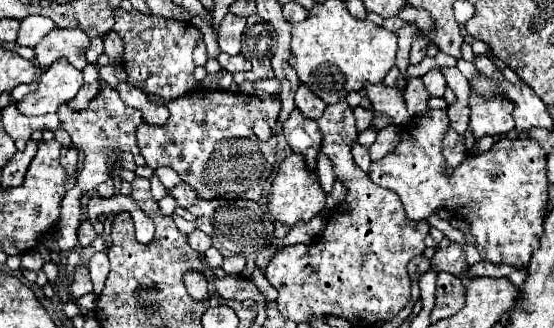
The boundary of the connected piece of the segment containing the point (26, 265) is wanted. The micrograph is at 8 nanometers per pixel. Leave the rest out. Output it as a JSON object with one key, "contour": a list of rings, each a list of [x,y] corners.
{"contour":[[[31,250],[31,252],[25,252],[21,254],[21,270],[41,270],[43,266],[43,260],[39,260],[39,252]]]}

